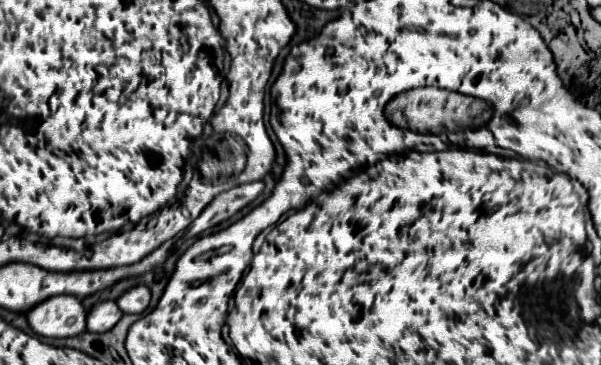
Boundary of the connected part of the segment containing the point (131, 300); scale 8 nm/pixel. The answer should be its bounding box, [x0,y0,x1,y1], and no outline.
[116,284,150,314]

